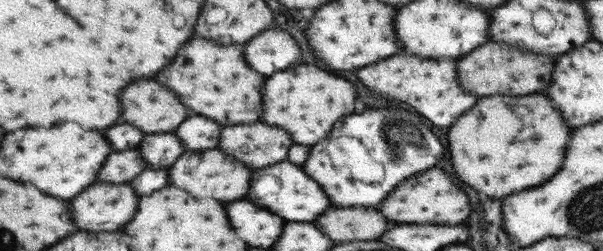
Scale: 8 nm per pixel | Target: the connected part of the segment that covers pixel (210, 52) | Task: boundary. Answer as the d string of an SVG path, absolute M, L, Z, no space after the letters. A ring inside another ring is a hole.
M191 40L181 48L179 56L175 56L175 64L165 68L165 72L157 74L157 80L161 80L161 83L175 91L191 114L209 117L223 126L256 123L263 114L261 88L265 84L265 76L249 67L243 48L237 48L237 43L221 46L209 40Z

